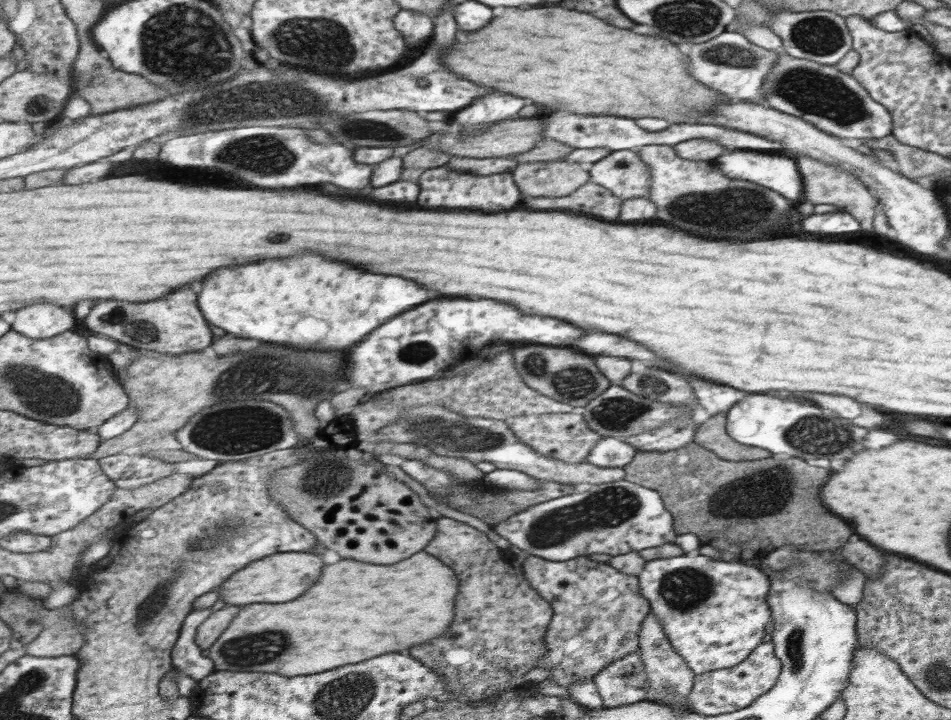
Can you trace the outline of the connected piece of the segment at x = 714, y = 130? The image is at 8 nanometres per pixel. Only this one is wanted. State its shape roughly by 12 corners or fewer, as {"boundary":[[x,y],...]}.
{"boundary":[[543,114],[543,134],[575,149],[674,147],[709,138],[731,150],[779,142],[711,124],[643,130],[637,120]]}

